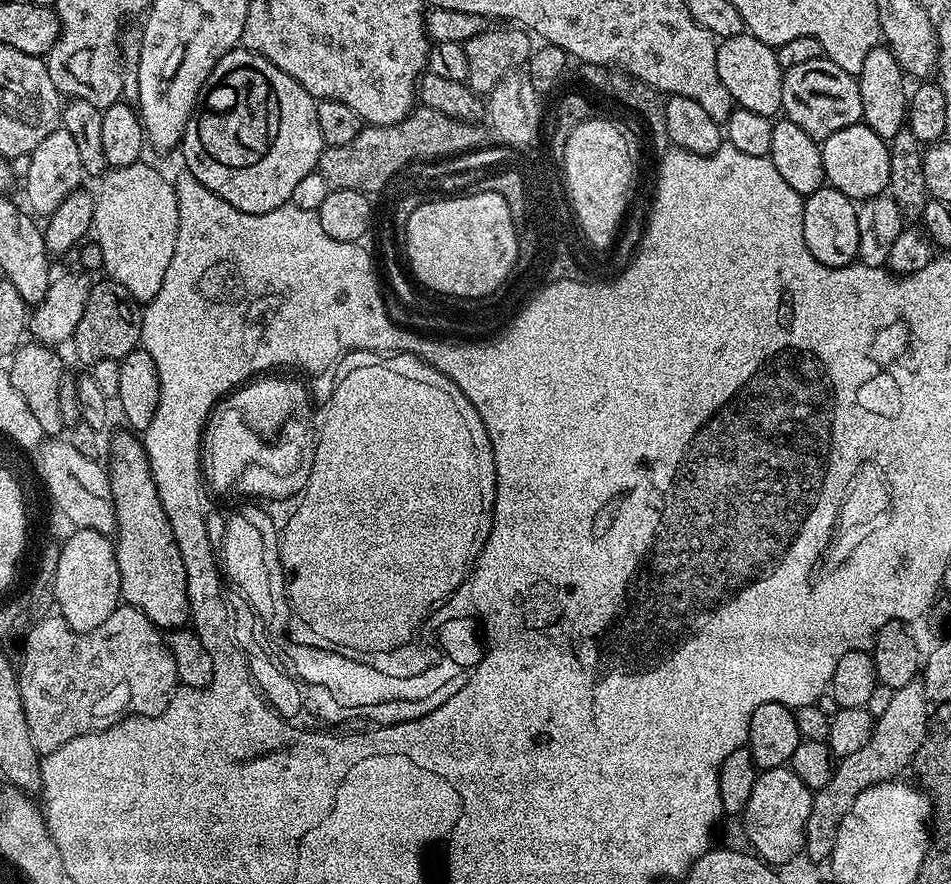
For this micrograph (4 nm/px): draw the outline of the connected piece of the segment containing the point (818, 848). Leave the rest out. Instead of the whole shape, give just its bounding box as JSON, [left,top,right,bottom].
[805,678,931,854]

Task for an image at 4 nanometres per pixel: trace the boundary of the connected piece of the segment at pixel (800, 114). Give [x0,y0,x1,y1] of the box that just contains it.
[782,58,863,142]

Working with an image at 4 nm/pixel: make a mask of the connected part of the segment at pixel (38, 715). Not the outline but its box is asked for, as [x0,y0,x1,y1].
[20,603,177,757]

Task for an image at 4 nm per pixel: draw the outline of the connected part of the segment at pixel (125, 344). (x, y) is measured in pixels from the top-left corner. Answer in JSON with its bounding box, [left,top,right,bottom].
[74,278,142,366]

